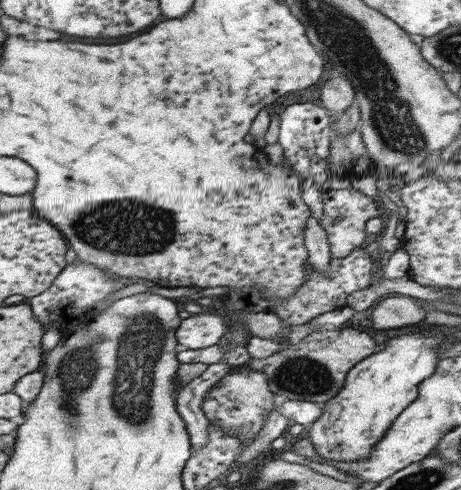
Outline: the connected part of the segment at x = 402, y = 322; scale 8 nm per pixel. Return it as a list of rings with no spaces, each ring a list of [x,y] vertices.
[[[388,297],[374,306],[371,322],[375,330],[403,328],[424,320],[425,310],[411,297]]]

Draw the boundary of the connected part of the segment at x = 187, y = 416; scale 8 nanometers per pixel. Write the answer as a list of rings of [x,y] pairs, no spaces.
[[[220,362],[210,365],[202,376],[193,380],[189,386],[185,386],[177,394],[179,414],[182,415],[187,428],[190,430],[194,454],[199,452],[209,442],[209,425],[211,420],[204,411],[204,398],[211,388],[215,387],[229,374],[231,364]]]

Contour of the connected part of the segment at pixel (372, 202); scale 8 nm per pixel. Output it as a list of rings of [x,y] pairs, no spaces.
[[[352,188],[331,190],[322,192],[320,199],[323,203],[323,214],[318,223],[326,232],[327,243],[331,259],[347,257],[355,249],[361,247],[365,240],[365,223],[377,216],[377,199],[363,195]]]

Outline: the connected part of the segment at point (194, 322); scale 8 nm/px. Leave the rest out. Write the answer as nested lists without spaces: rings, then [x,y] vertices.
[[[228,312],[226,315],[222,313],[215,314],[198,314],[193,315],[185,320],[182,320],[182,325],[178,330],[178,343],[186,346],[191,350],[201,350],[207,347],[217,345],[226,336],[229,329],[229,321],[226,319],[228,317]]]

